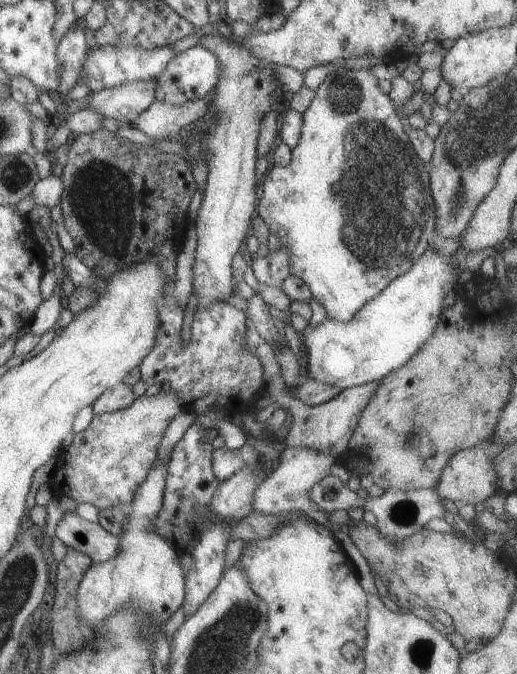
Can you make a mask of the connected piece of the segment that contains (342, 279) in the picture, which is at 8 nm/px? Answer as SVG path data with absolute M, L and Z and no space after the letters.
M345 63L343 66L328 74L315 90L316 96L303 114L303 129L299 143L291 149L290 164L275 166L264 175L259 188L260 197L256 210L256 215L260 215L268 225L270 234L276 234L280 240L280 246L290 253L289 274L302 278L311 290L313 298L316 298L326 310L327 316L337 321L349 321L365 302L384 290L394 278L406 272L429 248L436 222L435 202L428 167L419 158L418 153L414 152L414 147L408 140L404 121L396 114L395 104L378 87L378 80L372 76L371 70L348 69Z

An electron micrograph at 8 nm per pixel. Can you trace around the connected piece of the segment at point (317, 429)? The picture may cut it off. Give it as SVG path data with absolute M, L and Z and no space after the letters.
M254 326L248 327L245 332L245 351L258 355L260 362L264 364L263 373L266 380L268 380L268 384L264 384L266 390L269 390L272 398L278 402L280 407L284 407L292 413L292 422L288 435L277 444L280 446L306 447L319 451L330 451L336 456L347 448L347 444L358 426L361 412L368 406L369 400L373 398L376 389L381 385L379 380L345 388L337 395L334 395L334 398L328 399L328 402L307 405L292 396L283 374L280 374L280 370L278 370L279 360L276 358L272 344L267 338L261 337Z

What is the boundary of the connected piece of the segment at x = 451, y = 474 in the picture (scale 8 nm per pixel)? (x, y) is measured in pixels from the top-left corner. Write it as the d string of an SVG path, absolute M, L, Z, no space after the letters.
M484 446L470 447L454 453L442 469L435 491L452 507L484 502L489 496L498 492L497 477L492 455Z

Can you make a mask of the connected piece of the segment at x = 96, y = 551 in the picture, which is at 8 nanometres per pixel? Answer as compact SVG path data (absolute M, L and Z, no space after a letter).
M67 511L57 524L55 536L66 547L87 554L94 563L101 563L119 551L119 538L110 534L100 523L80 517L76 511Z

